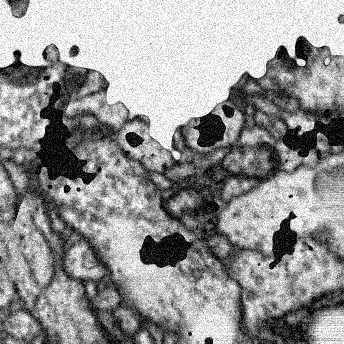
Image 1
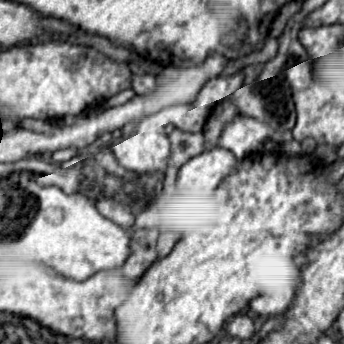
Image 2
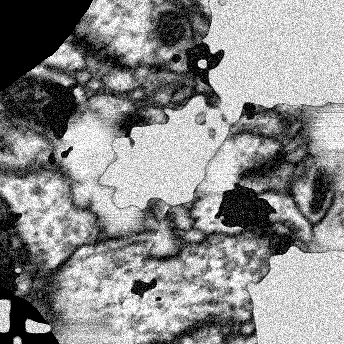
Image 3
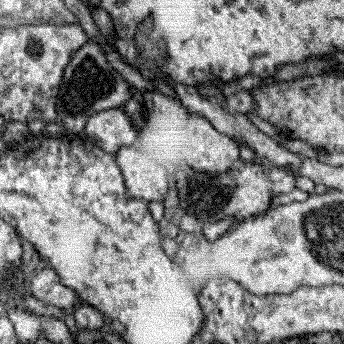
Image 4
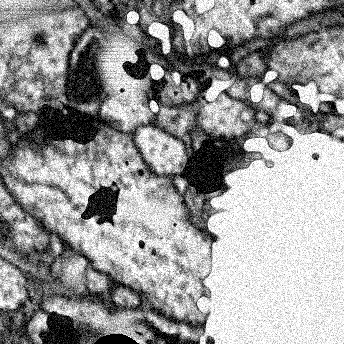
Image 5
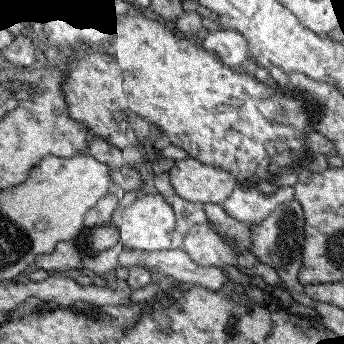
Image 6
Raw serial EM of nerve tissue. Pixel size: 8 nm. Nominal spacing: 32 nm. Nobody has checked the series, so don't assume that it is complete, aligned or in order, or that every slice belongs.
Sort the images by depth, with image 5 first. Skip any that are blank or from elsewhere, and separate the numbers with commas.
5, 4, 2, 6, 1, 3

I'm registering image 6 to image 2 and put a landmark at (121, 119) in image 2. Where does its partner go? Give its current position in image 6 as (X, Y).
(105, 293)

